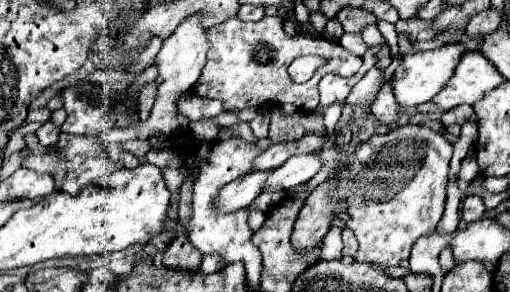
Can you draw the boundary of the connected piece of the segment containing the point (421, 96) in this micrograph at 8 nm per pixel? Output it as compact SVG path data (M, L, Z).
M405 33L399 35L399 49L403 51L403 61L395 71L395 89L393 91L395 91L397 103L403 107L421 105L421 103L431 101L435 97L435 93L439 93L439 89L443 89L443 85L447 85L447 81L451 79L451 73L455 71L455 65L459 65L459 57L463 57L463 53L465 53L463 43L449 43L439 49L433 49L433 51L417 51L417 49L413 49L413 45Z

